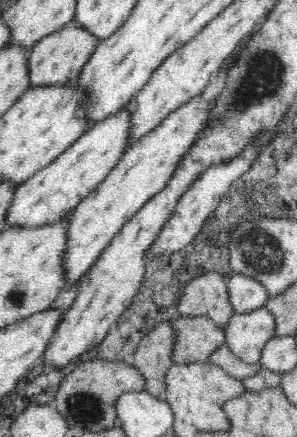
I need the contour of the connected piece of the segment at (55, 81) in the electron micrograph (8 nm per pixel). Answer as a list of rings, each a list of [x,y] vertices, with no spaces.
[[[75,20],[66,23],[61,30],[41,38],[39,42],[33,44],[28,58],[32,76],[31,86],[58,85],[69,80],[77,80],[81,69],[84,69],[97,45],[99,38],[96,38],[96,35],[92,34],[83,23]]]

